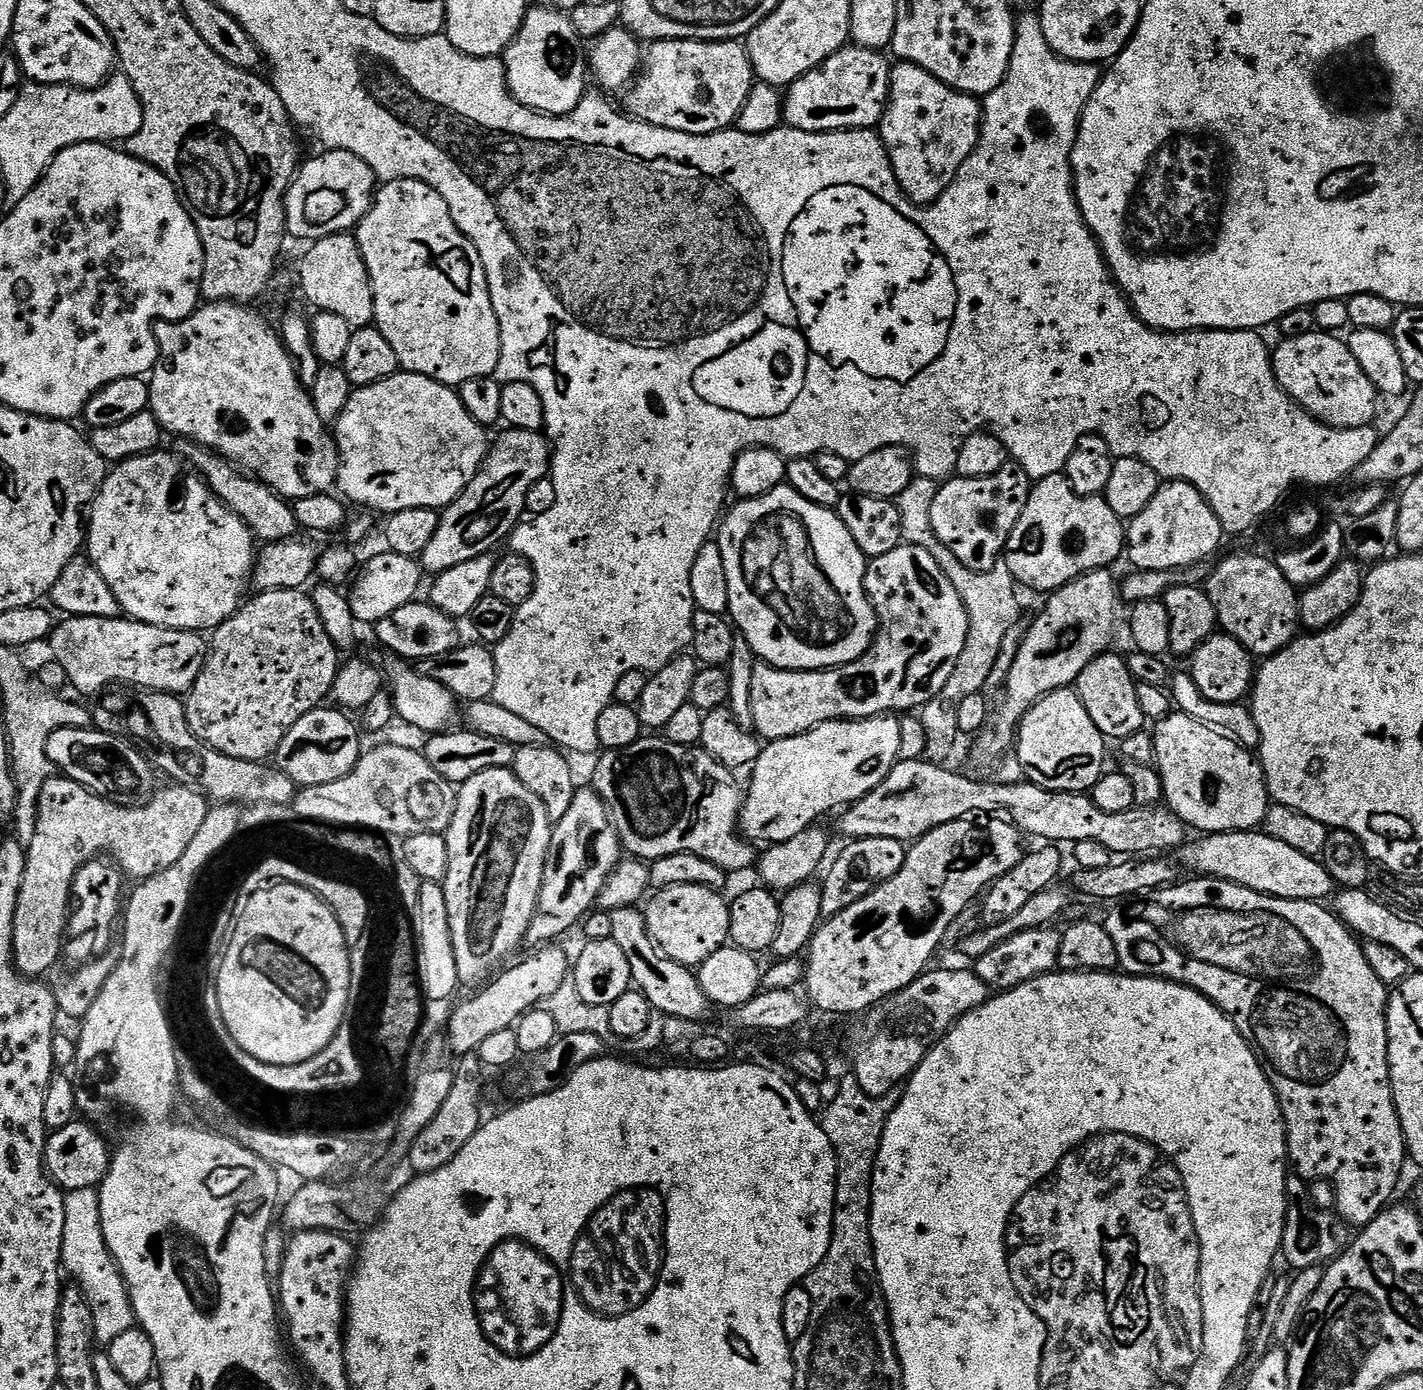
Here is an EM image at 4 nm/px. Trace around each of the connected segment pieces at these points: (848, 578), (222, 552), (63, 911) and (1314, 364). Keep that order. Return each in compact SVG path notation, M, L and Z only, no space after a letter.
M781 486L770 490L770 494L762 494L753 500L741 499L738 504L729 507L719 521L718 536L719 532L718 543L722 550L722 562L726 562L726 582L730 586L727 615L738 629L739 635L746 638L746 642L763 663L791 672L819 672L825 668L840 668L843 664L849 664L866 655L876 638L878 627L876 611L868 598L868 591L864 588L864 572L868 568L868 560L858 542L850 538L850 530L846 530L846 526L833 509L818 506L802 498L802 494L798 494L794 489Z
M164 451L147 452L145 456L121 460L105 476L100 484L99 492L96 493L96 499L90 505L90 515L86 520L86 556L98 570L98 574L102 574L102 578L106 578L110 590L114 590L114 598L118 598L121 613L125 617L141 620L143 624L150 626L173 628L179 632L208 634L220 624L225 624L240 607L242 597L245 595L245 593L243 594L244 587L247 589L250 584L250 577L258 555L258 544L252 531L242 522L242 518L238 518L238 514L231 512L212 493L212 489L199 475L193 474L176 492L176 479L180 476L180 464L170 453Z
M64 774L53 775L46 786L42 786L42 794L36 807L34 838L26 848L24 877L14 910L12 959L21 976L40 978L57 967L56 959L61 959L66 943L64 931L68 928L68 903L73 903L73 884L84 864L97 859L101 854L107 854L125 877L133 876L133 881L139 882L172 868L174 862L178 862L178 858L186 854L194 834L198 834L202 822L206 822L210 800L195 787L183 788L180 782L173 784L176 784L173 788L161 787L144 807L125 806L112 798L103 800L100 797L102 795L90 788L84 788L76 778L69 778Z
M1317 330L1279 343L1271 353L1276 381L1304 411L1331 428L1366 428L1373 423L1378 401L1376 387L1362 374L1358 358L1350 354L1339 335Z

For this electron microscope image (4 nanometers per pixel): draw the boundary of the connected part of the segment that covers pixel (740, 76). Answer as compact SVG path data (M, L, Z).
M658 40L649 43L640 71L627 89L629 117L666 130L678 130L691 136L712 136L731 129L754 83L748 49L735 40Z

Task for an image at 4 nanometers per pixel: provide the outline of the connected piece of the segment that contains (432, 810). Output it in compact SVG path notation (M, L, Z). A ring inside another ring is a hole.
M385 742L378 743L377 748L372 748L361 755L360 761L342 778L334 782L319 784L313 788L301 787L296 793L293 802L299 812L304 816L319 816L319 819L357 821L372 824L380 828L388 828L393 832L410 832L426 834L427 832L447 833L450 822L454 818L456 809L457 789L424 756L423 752L406 750L405 747L390 745Z

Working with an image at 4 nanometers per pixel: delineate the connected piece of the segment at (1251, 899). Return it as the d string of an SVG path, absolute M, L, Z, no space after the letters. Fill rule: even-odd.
M1215 876L1188 878L1166 888L1157 888L1143 898L1112 906L1108 917L1103 917L1104 928L1118 950L1120 968L1129 976L1157 976L1159 980L1172 980L1185 984L1196 992L1201 992L1208 1000L1213 1000L1234 1022L1234 1026L1254 1045L1254 1051L1264 1066L1264 1073L1274 1086L1274 1094L1284 1115L1284 1125L1288 1135L1288 1158L1294 1172L1304 1181L1329 1180L1336 1191L1336 1207L1341 1220L1349 1226L1363 1226L1371 1222L1378 1213L1389 1207L1392 1195L1400 1184L1400 1171L1406 1164L1404 1131L1396 1113L1396 1103L1392 1097L1392 1079L1388 1069L1388 998L1389 989L1370 970L1366 962L1361 941L1341 922L1335 911L1324 909L1325 905L1311 900L1279 900L1264 896L1249 888L1243 888L1229 880L1218 880Z

